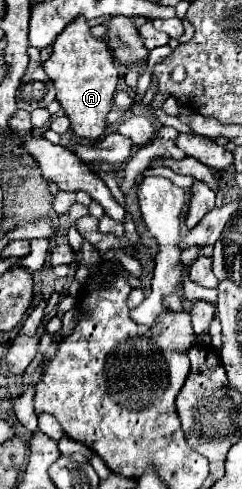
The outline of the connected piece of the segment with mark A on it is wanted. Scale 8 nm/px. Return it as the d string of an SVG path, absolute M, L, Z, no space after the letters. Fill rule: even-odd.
M78 18L72 24L68 24L52 48L54 48L54 54L44 62L44 70L56 86L56 92L58 92L56 98L70 120L70 128L78 138L96 142L104 136L108 128L106 116L112 110L112 98L114 98L116 84L120 78L118 68L114 66L114 58L110 60L110 50L106 48L106 42L90 34L86 18ZM80 72L84 72L86 76Z

